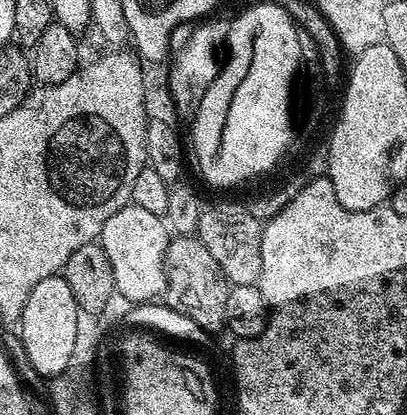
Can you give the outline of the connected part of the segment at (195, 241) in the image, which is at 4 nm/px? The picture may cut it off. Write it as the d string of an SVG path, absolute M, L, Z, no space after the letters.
M173 236L166 247L164 260L166 271L166 287L162 298L163 304L194 319L199 327L205 329L209 335L224 333L226 329L226 295L230 283L218 267L218 262L210 251L201 243L199 236Z

